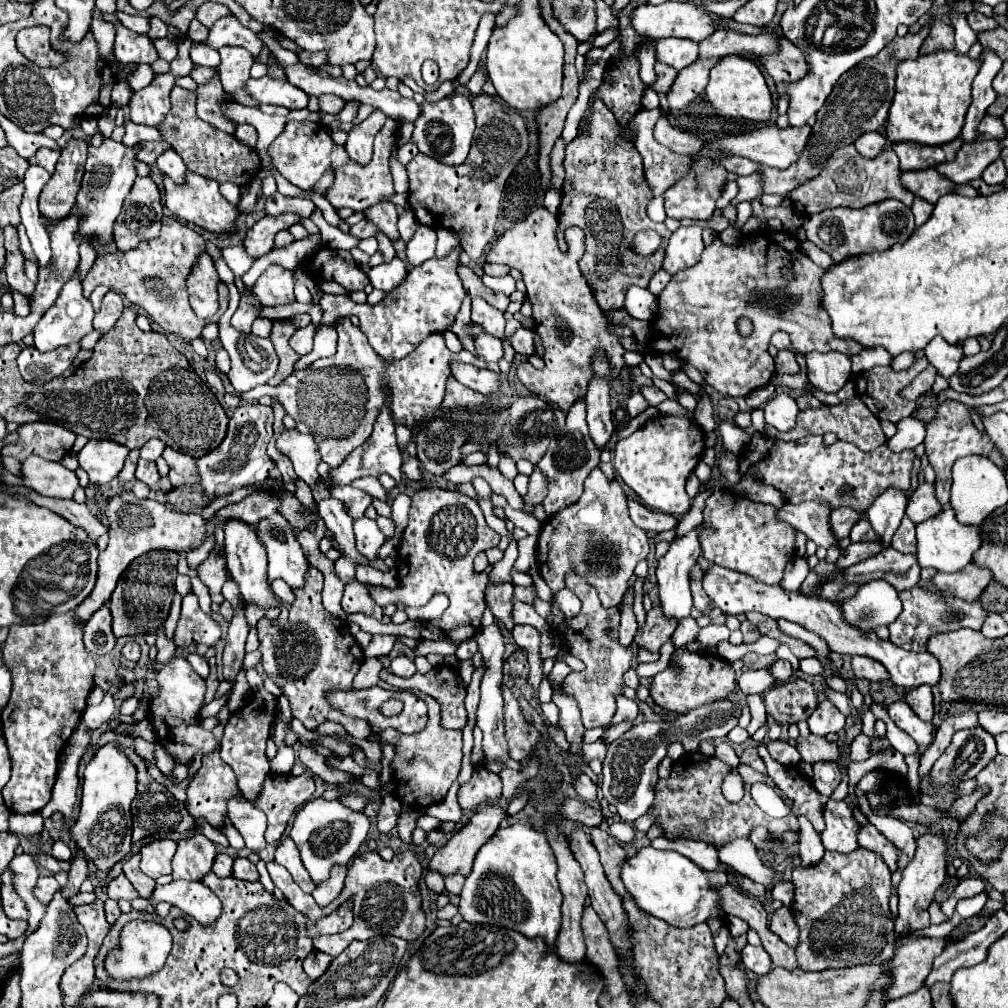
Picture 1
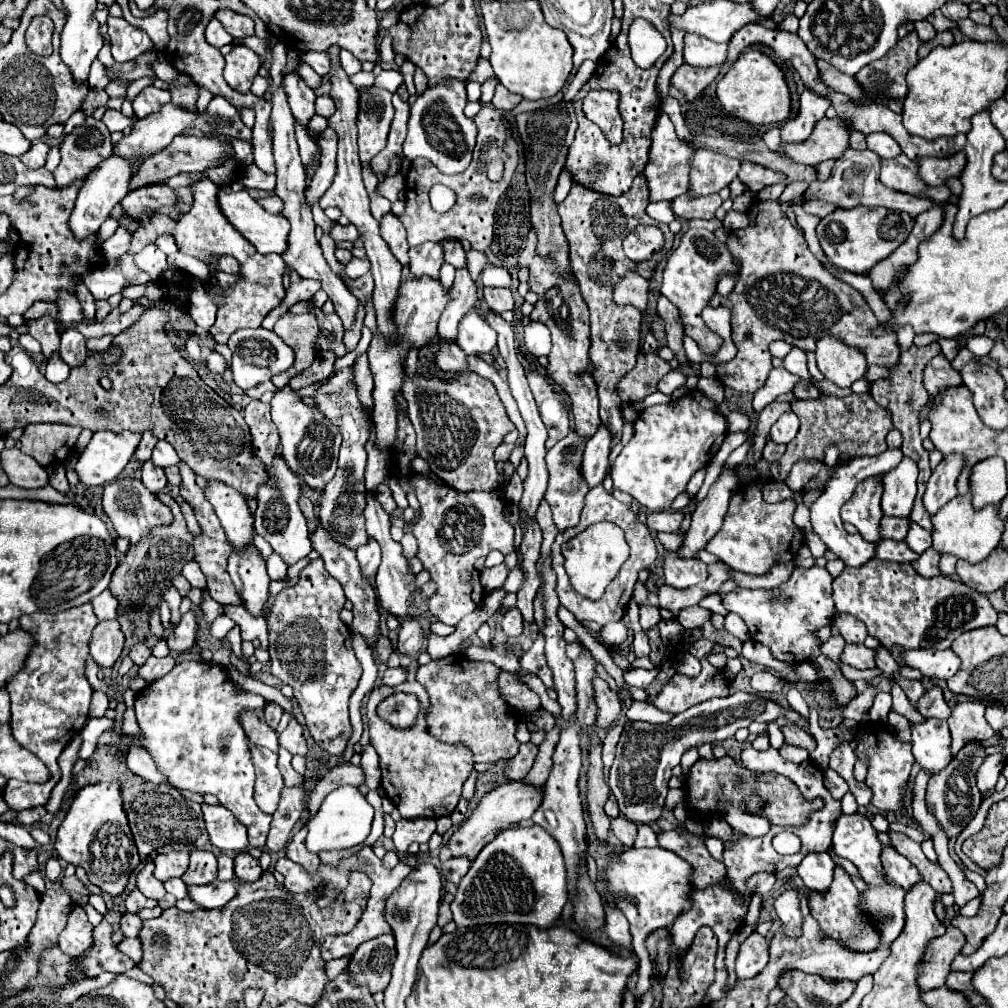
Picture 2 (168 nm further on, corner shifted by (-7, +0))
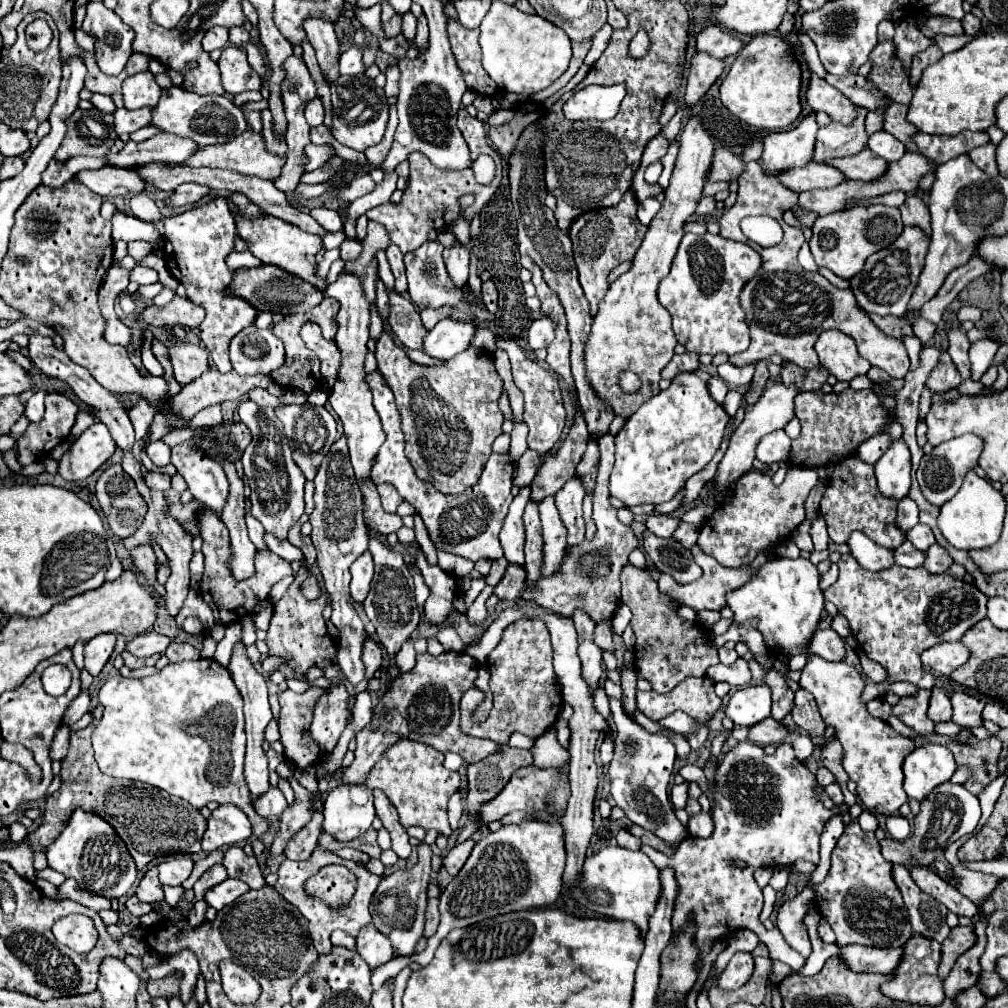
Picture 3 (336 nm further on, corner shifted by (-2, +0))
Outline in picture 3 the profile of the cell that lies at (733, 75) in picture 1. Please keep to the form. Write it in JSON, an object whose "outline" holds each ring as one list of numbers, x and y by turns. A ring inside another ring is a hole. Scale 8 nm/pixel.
{"outline":[[756,35,736,55,728,75,724,77,724,81,720,85,720,101,730,113,734,113,746,125,754,125,758,129,772,129,772,131,776,131,776,129,782,131,792,121,796,121,796,117,802,111,798,95,800,95,800,67,798,67,798,61,792,57,790,45,786,41,782,41,780,37,774,37,774,35]]}

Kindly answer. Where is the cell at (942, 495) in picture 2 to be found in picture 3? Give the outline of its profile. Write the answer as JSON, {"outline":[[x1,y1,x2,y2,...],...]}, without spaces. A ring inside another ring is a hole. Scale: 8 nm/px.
{"outline":[[962,435,962,437,956,437,948,443,942,443,942,445,934,447,934,451,930,455,924,455,922,461,920,461,920,467,916,471,916,477,918,477,920,489,926,497,926,501,936,505,936,507,942,507,948,499,952,499,956,495,956,491,960,489,960,485,964,481,964,475,972,467,976,467,980,451,982,451,982,439,980,437]]}

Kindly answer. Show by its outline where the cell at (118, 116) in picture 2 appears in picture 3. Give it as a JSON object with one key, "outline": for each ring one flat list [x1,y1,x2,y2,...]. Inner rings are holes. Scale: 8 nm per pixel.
{"outline":[[142,107,142,109,136,109,136,111,128,111,128,109,118,109,114,113,114,129,118,135,122,133,132,133,140,127,146,127,150,125,150,113,152,109,148,107]]}

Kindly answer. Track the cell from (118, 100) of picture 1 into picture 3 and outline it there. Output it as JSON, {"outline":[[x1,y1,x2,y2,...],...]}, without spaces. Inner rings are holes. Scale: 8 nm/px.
{"outline":[[180,87,162,89,160,101,152,111,152,125,164,133,172,133,178,137,186,137,196,141,200,147,212,143,228,143,246,131,246,119,240,107,228,101,222,95,198,95,190,91,182,91]]}

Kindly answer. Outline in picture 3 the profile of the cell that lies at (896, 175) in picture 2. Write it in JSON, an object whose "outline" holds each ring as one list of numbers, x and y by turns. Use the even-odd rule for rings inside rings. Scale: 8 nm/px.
{"outline":[[868,149,860,151,858,155,832,159,826,163,836,165,848,179,858,179,858,181,876,181,888,171,888,163,878,155,872,155,872,151]]}

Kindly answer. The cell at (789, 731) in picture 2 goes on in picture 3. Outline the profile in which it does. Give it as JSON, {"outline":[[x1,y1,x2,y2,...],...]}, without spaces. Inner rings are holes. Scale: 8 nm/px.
{"outline":[[772,717,764,719,764,723,756,723,748,735,750,741,760,743,760,745,780,745,780,743,784,743,786,737,788,737,786,725,782,725,780,721,772,719]]}

